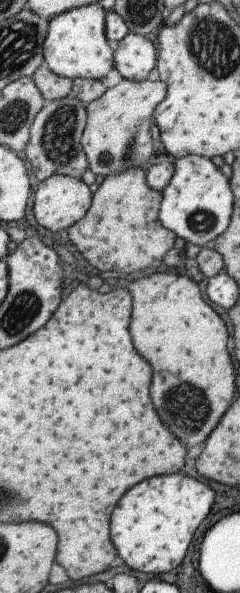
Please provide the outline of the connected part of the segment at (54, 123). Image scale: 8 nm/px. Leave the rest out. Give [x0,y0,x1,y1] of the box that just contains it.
[20,93,88,181]

